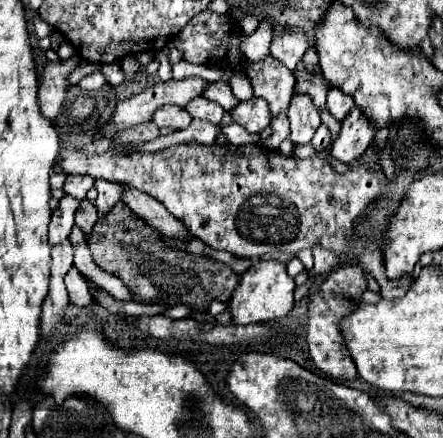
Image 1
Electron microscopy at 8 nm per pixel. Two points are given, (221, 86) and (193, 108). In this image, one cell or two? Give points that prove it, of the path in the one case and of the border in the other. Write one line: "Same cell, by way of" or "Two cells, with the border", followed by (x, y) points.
Two cells, with the border (202, 97), (206, 97), (211, 101), (216, 101), (226, 112)

